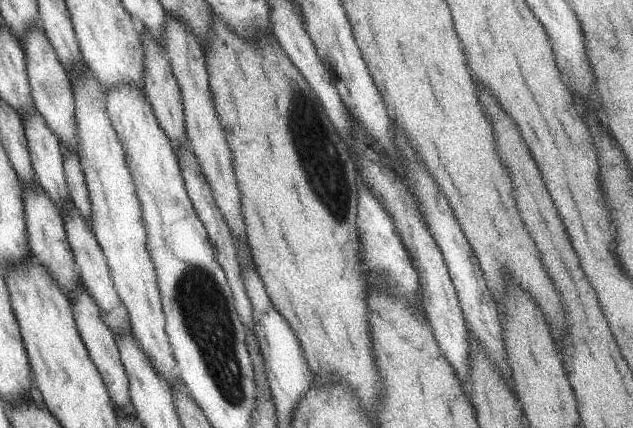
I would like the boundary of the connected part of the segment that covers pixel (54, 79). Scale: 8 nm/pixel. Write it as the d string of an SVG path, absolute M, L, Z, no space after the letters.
M33 27L25 36L22 46L27 64L27 78L31 88L32 106L45 119L47 126L55 133L65 151L78 155L78 138L76 135L76 120L72 80L66 68L58 59L47 35L40 27Z

